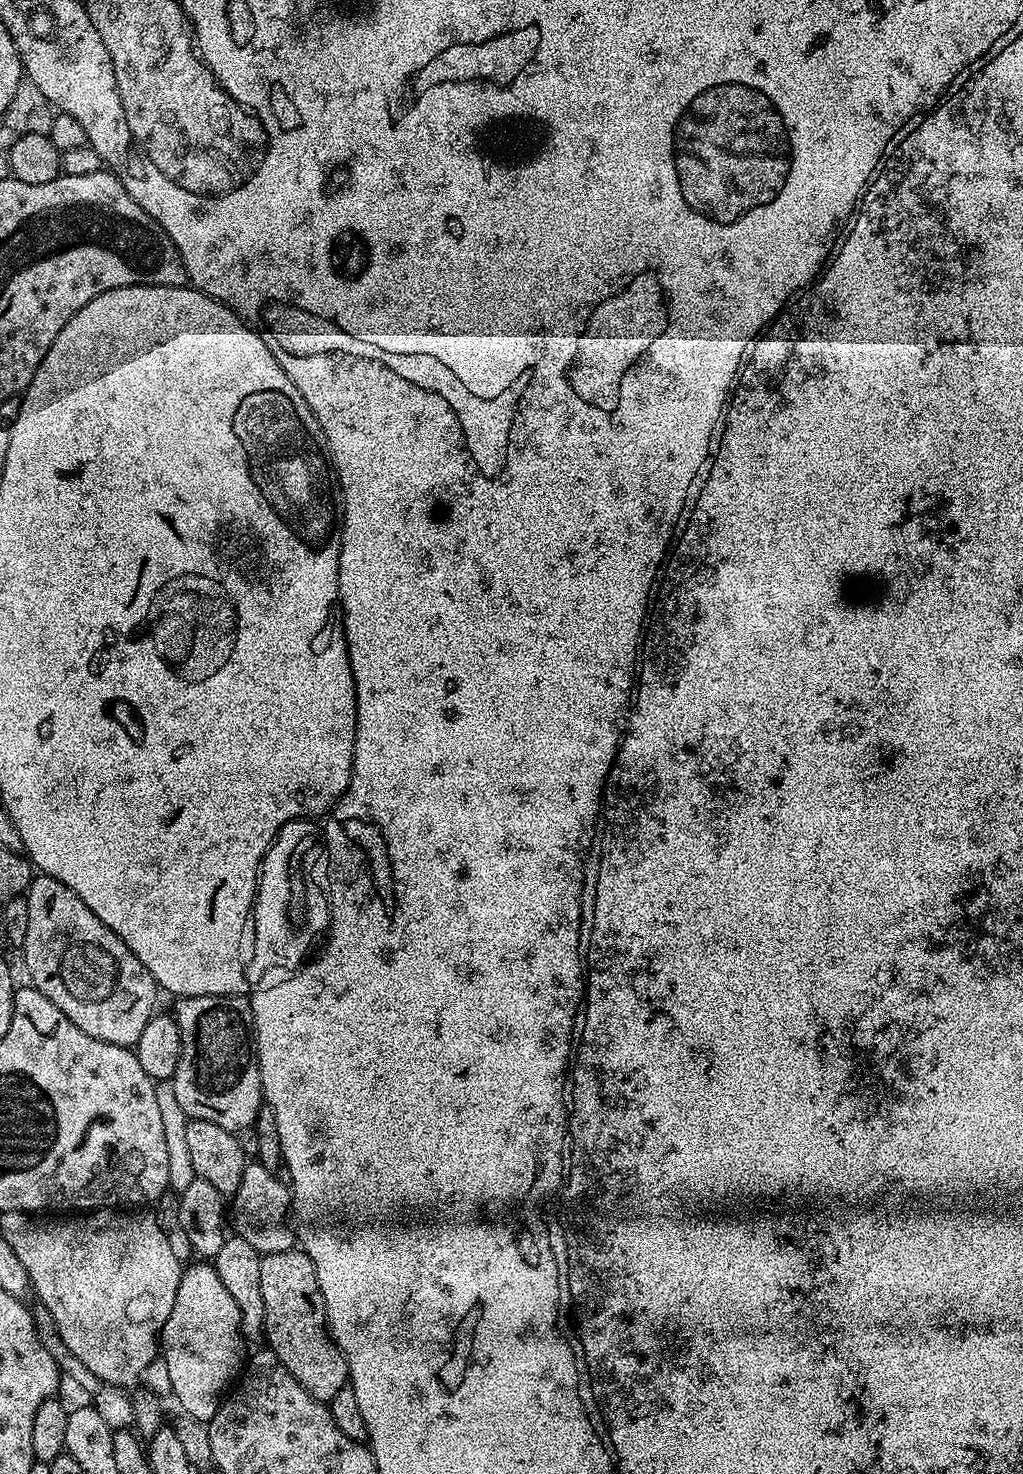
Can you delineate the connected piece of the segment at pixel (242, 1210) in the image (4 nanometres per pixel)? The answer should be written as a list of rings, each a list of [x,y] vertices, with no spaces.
[[[258,1162],[245,1163],[242,1182],[230,1200],[231,1215],[232,1212],[236,1215],[235,1235],[246,1238],[254,1250],[265,1256],[290,1250],[298,1240],[293,1220],[292,1194],[289,1185],[278,1177]]]

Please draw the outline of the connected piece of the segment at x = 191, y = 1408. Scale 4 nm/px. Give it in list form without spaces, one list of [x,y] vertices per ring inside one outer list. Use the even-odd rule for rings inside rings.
[[[192,1262],[181,1271],[178,1292],[174,1294],[174,1310],[170,1310],[170,1318],[166,1318],[159,1347],[162,1349],[162,1364],[164,1360],[164,1368],[168,1371],[168,1384],[180,1403],[179,1411],[190,1414],[195,1420],[212,1420],[220,1409],[222,1397],[237,1379],[246,1360],[246,1341],[240,1331],[238,1302],[234,1302],[226,1286],[222,1286],[215,1263]]]

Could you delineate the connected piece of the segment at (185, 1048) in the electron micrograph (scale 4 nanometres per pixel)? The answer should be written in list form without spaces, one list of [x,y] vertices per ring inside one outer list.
[[[247,995],[186,996],[177,999],[175,1003],[174,1015],[182,1034],[182,1054],[171,1082],[182,1110],[191,1119],[214,1122],[214,1126],[222,1126],[222,1130],[227,1132],[240,1134],[243,1128],[251,1129],[262,1107],[258,1037],[251,999]]]

